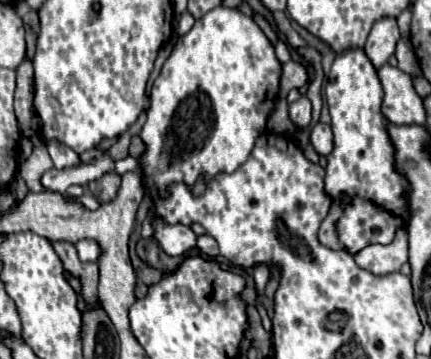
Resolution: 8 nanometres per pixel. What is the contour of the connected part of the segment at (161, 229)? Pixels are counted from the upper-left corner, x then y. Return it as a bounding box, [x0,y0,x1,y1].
[155,220,197,256]

